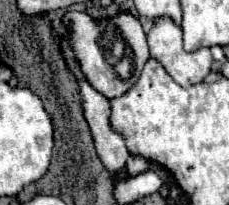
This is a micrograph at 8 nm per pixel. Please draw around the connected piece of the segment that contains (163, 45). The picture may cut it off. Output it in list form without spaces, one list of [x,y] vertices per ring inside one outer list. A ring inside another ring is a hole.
[[[167,17],[155,21],[153,29],[147,35],[147,41],[151,57],[159,61],[161,67],[181,87],[191,87],[195,83],[201,83],[209,75],[213,63],[211,51],[203,47],[199,51],[187,53],[181,43],[181,29]]]

